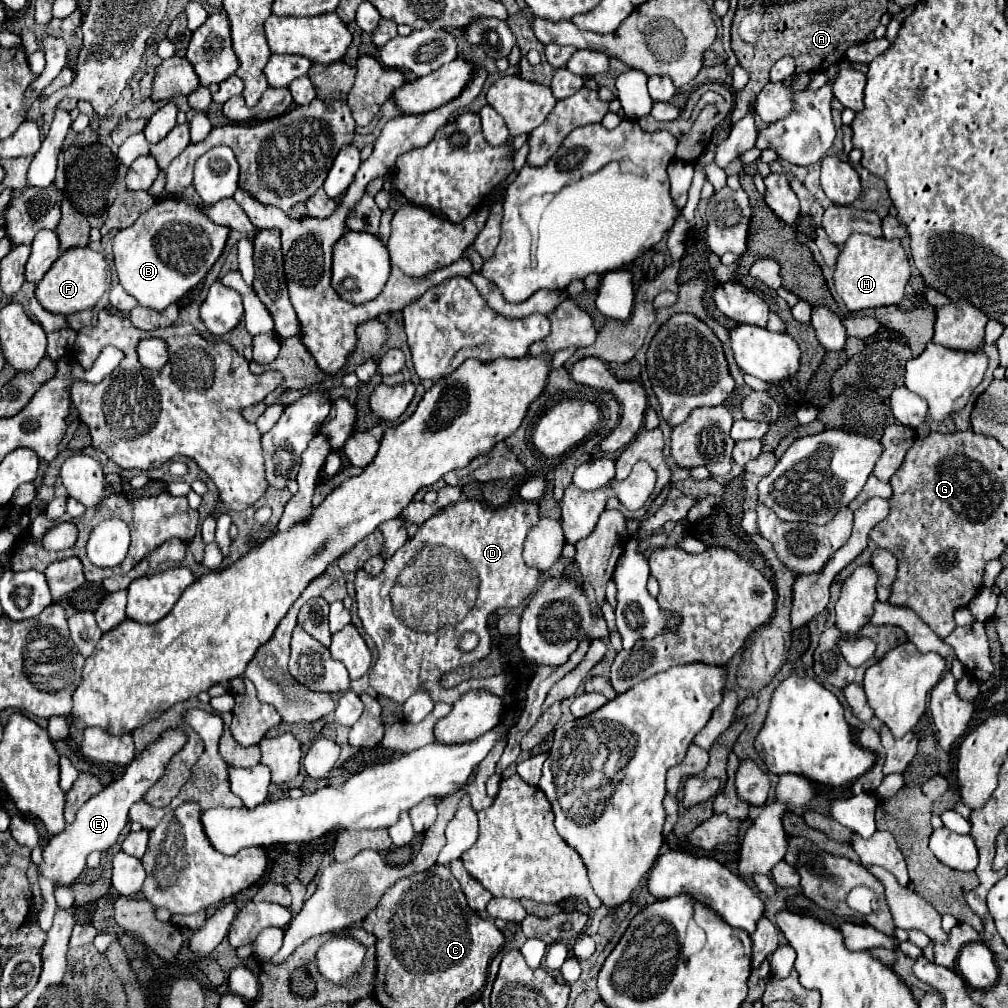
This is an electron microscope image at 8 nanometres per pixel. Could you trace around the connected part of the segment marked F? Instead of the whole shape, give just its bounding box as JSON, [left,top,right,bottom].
[35,247,111,315]

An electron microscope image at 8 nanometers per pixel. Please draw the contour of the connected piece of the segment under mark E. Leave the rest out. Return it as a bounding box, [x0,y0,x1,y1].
[39,729,187,885]

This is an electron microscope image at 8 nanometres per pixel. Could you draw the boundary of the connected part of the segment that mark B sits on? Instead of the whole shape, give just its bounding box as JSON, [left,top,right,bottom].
[113,199,229,309]

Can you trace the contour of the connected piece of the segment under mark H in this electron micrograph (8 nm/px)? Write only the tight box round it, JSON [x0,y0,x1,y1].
[833,233,911,311]

